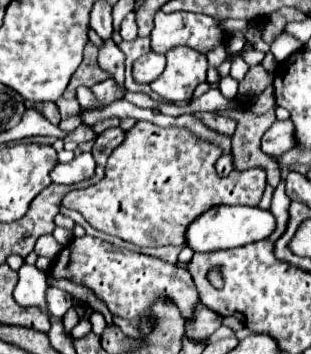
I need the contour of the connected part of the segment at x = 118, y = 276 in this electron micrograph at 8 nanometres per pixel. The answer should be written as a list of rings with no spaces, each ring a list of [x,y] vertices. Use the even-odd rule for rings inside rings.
[[[93,236],[73,238],[55,258],[49,276],[53,280],[69,278],[89,288],[99,300],[107,304],[113,316],[125,318],[129,322],[137,322],[137,330],[145,336],[155,328],[151,308],[157,300],[171,300],[179,308],[185,322],[193,322],[199,304],[197,288],[193,284],[191,274],[185,268],[153,256],[131,252],[127,248],[117,248]]]

